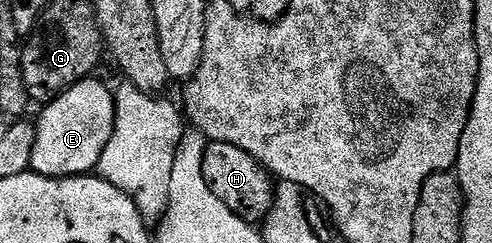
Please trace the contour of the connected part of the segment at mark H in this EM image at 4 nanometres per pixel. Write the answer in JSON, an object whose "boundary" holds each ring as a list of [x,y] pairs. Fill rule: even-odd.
{"boundary":[[[208,141],[203,152],[203,178],[205,183],[209,183],[213,195],[217,195],[217,199],[221,199],[233,215],[253,226],[266,221],[275,202],[276,182],[265,166],[249,155],[247,149],[233,147],[233,143]]]}

